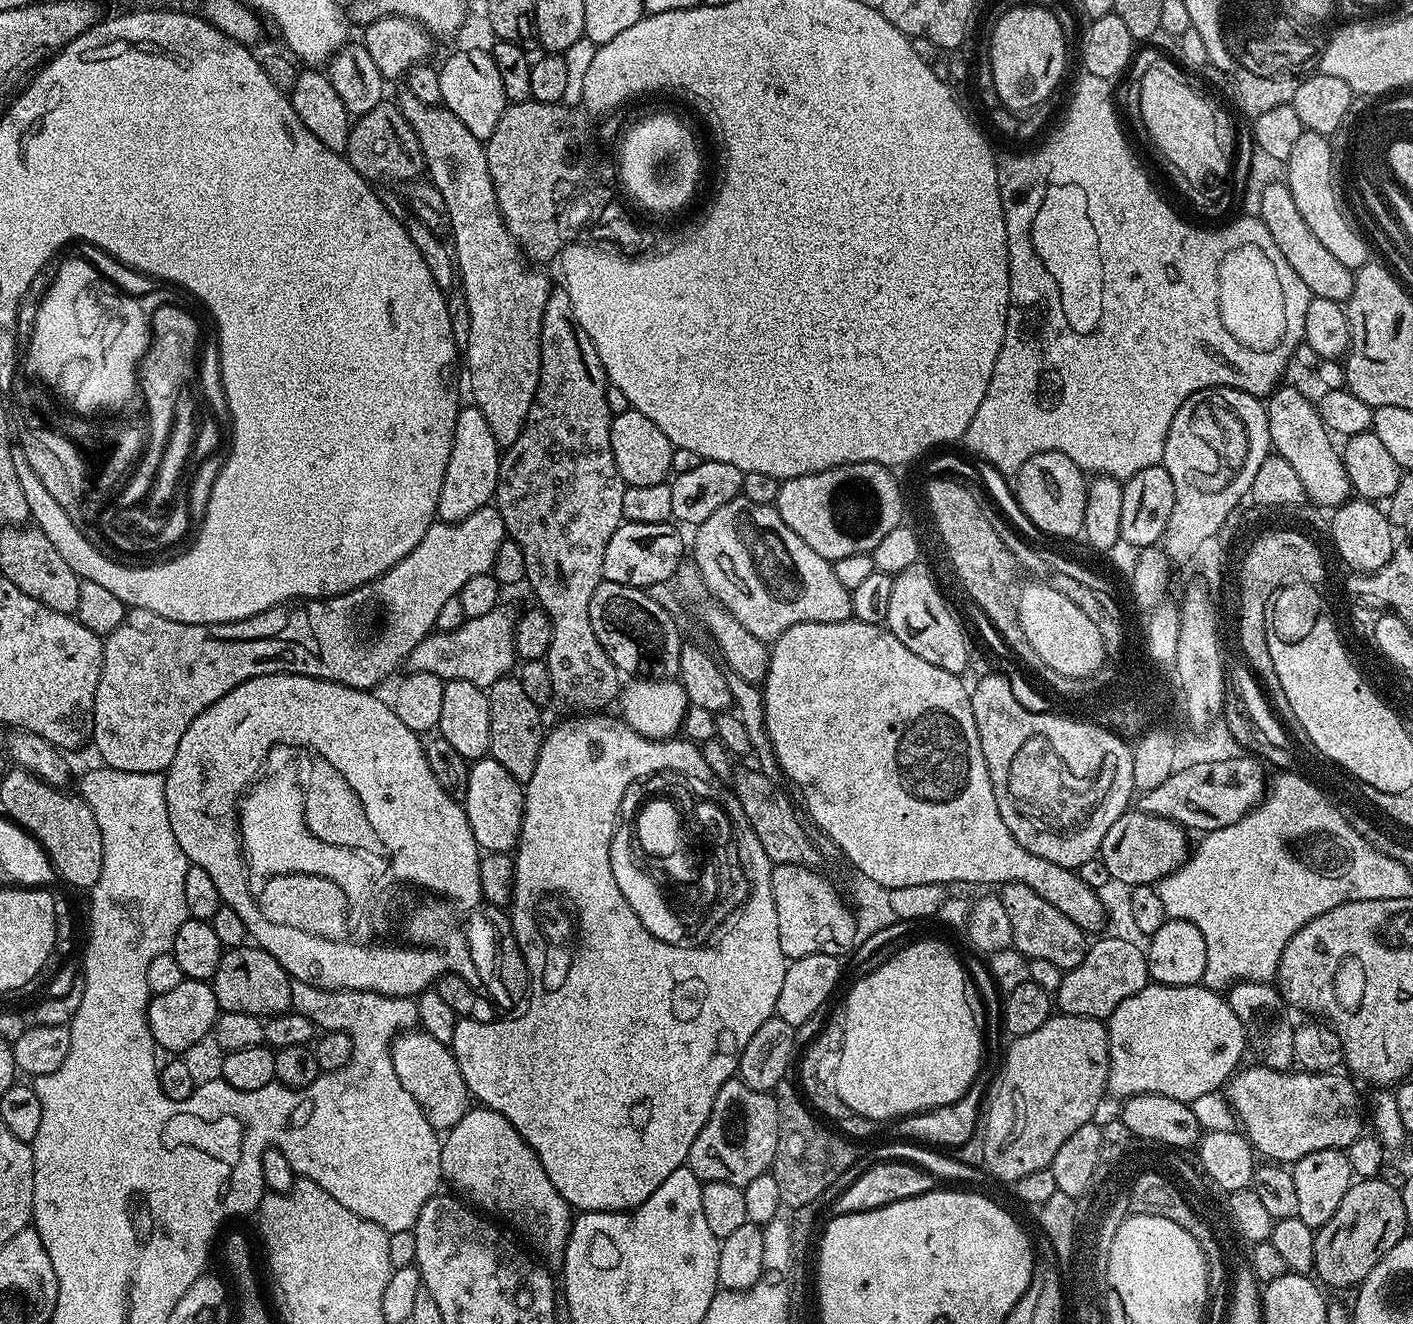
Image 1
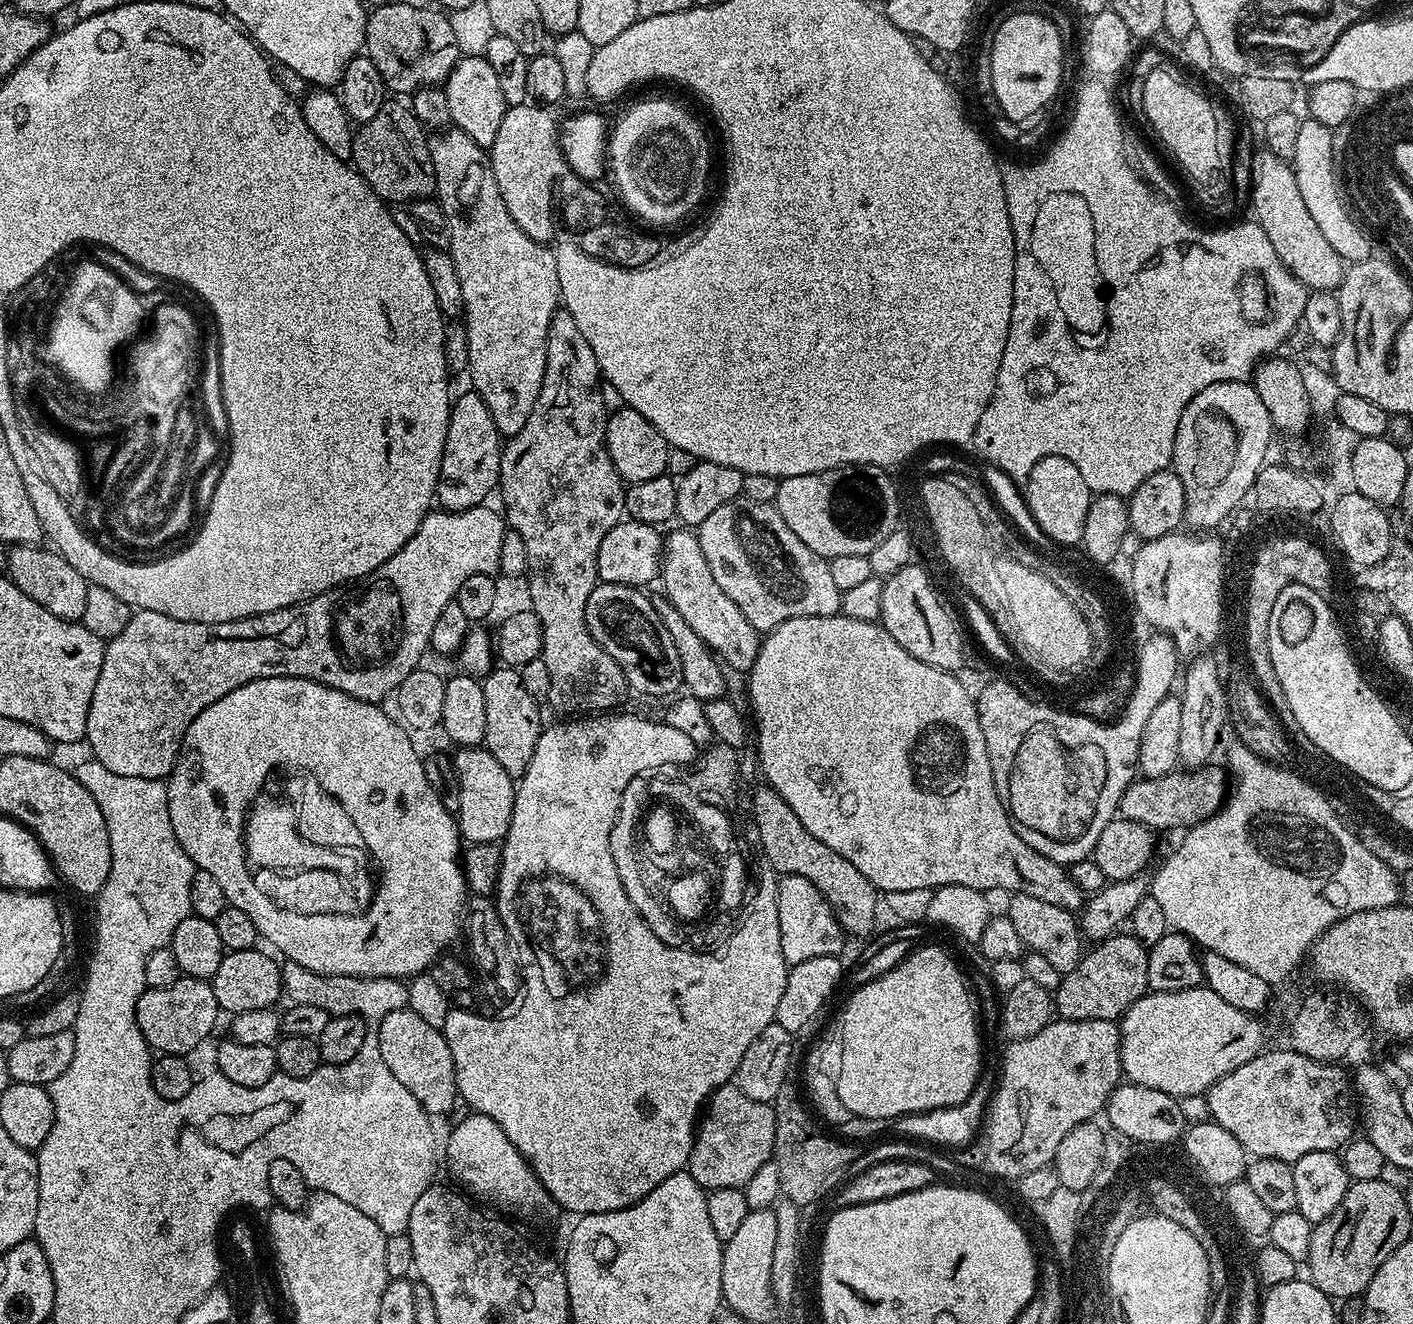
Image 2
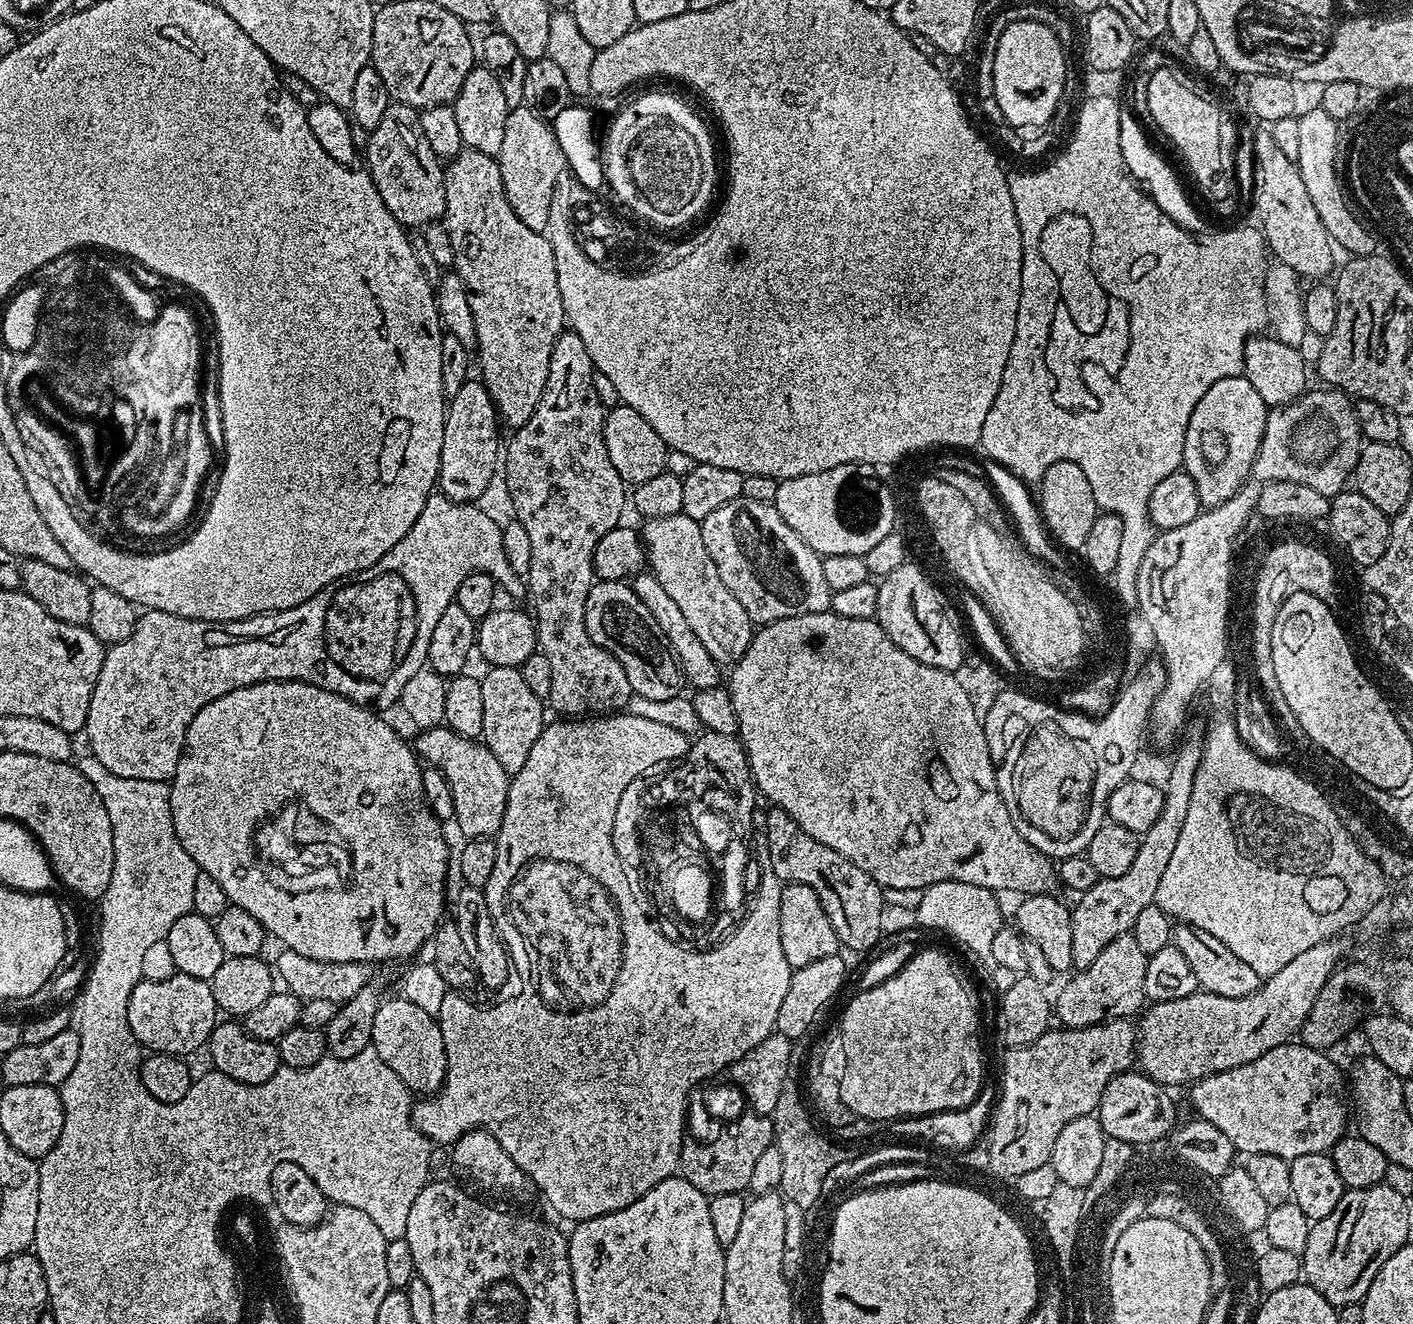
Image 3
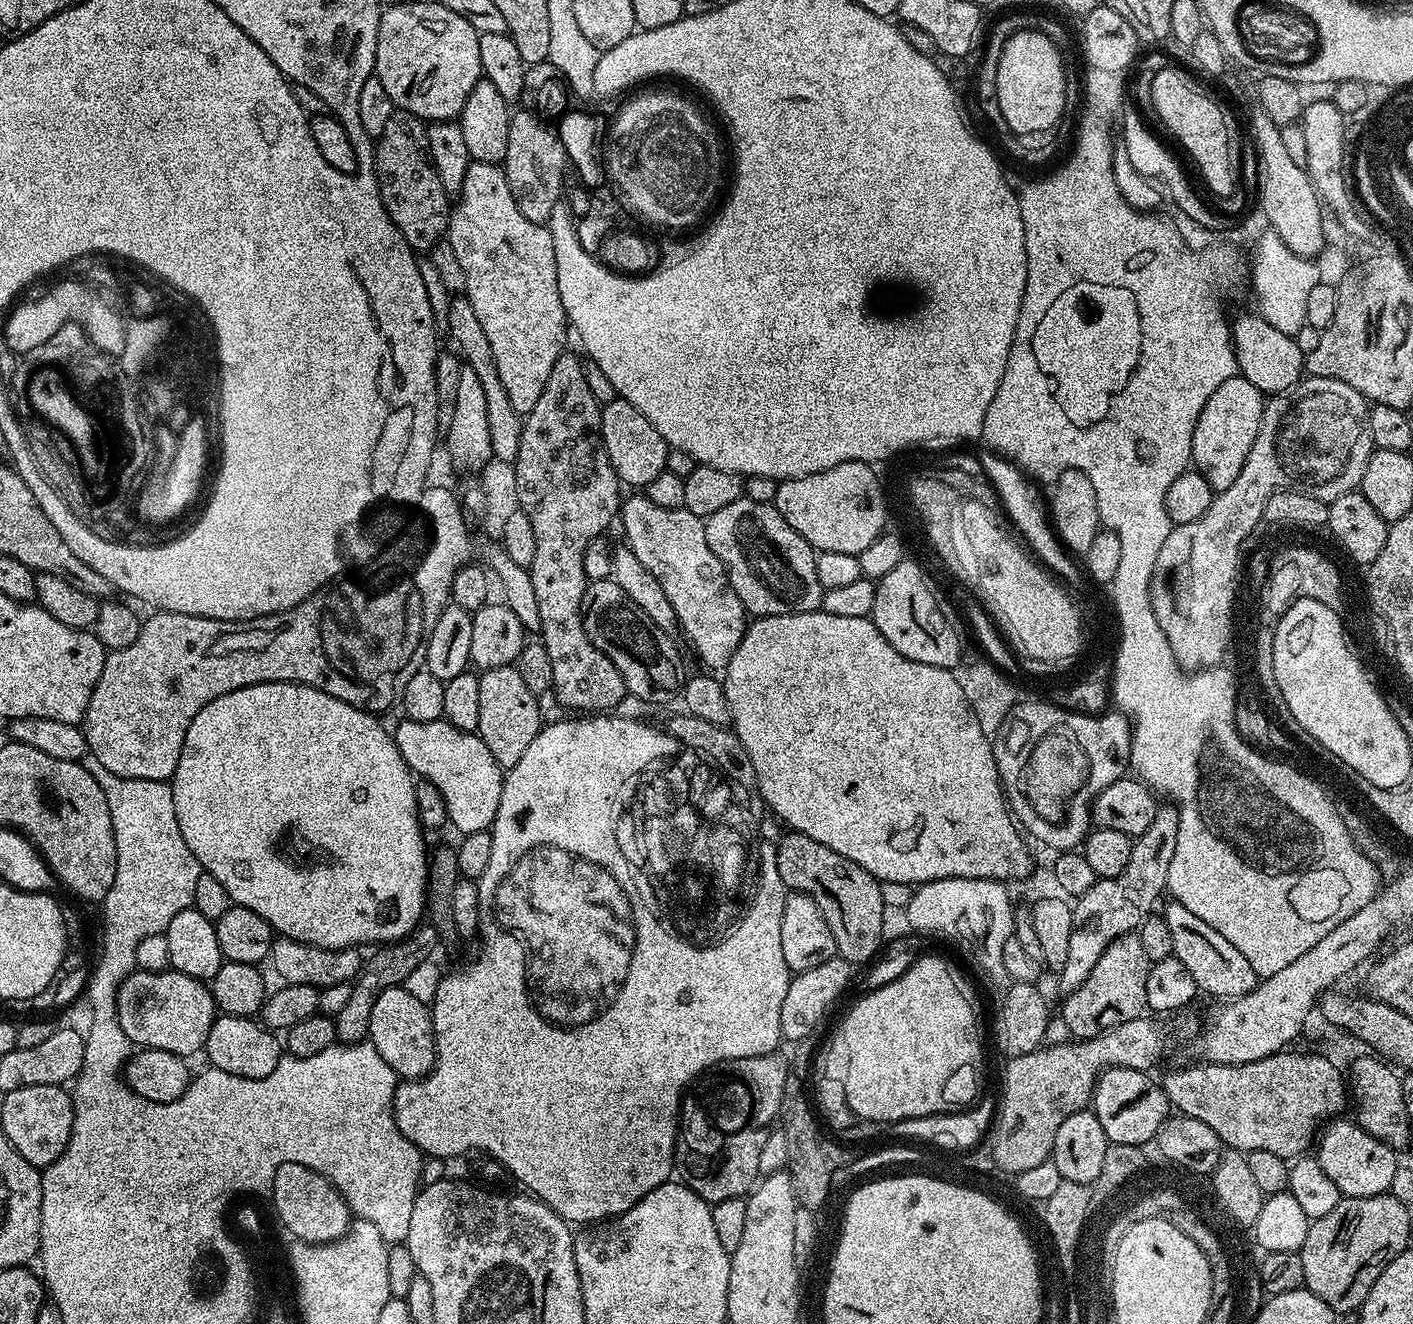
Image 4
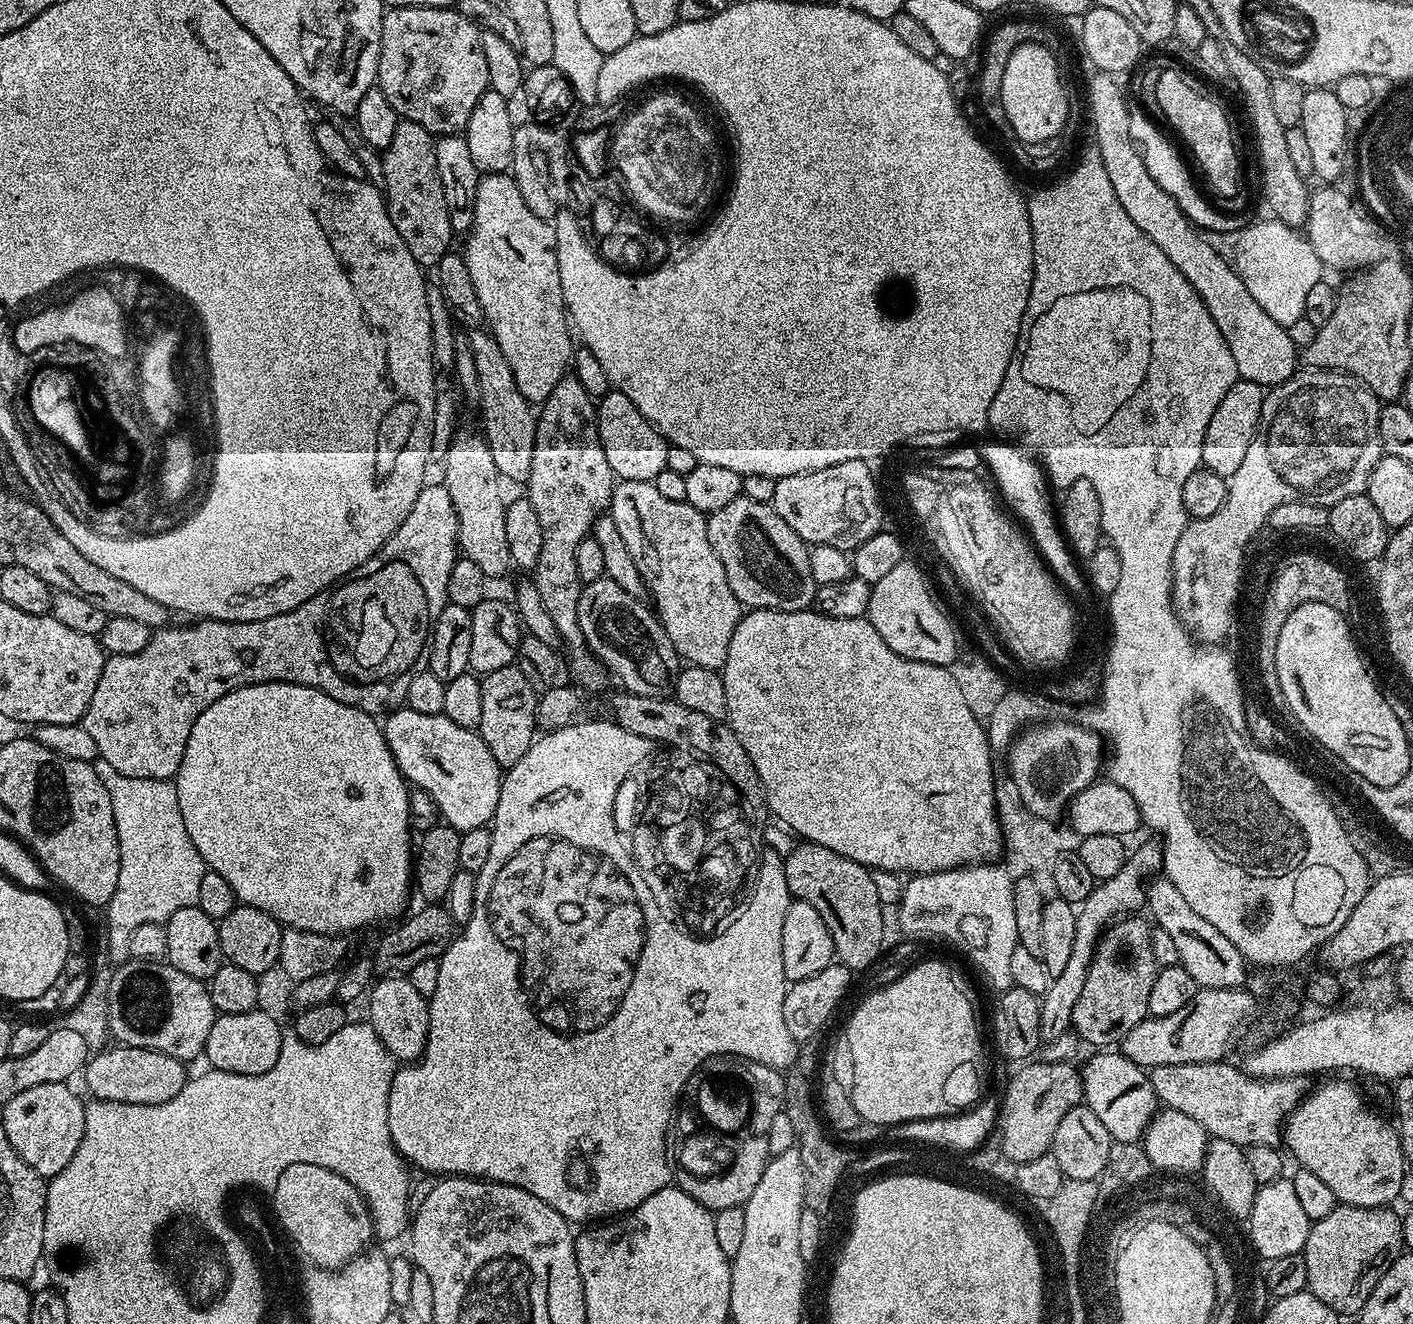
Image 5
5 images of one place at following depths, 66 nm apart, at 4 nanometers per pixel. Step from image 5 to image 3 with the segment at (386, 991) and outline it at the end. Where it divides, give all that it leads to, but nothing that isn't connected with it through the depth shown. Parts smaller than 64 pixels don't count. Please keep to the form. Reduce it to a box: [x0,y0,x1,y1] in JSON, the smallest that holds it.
[372,998,446,1098]

